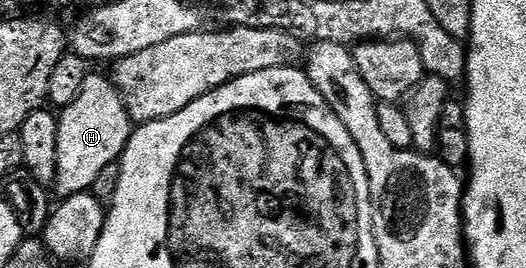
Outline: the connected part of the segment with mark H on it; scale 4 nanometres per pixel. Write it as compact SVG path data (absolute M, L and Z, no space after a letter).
M88 74L81 94L68 108L57 116L59 134L56 140L56 174L53 183L59 187L60 197L77 195L94 189L97 174L105 166L116 163L122 157L131 140L133 121L123 104L123 95L115 86L114 79Z

